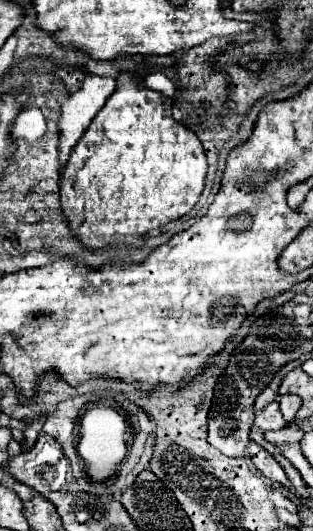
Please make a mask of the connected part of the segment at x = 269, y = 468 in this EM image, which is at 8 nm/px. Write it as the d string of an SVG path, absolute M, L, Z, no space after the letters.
M254 442L248 445L252 462L256 468L267 478L270 478L280 484L285 484L288 481L284 470L278 462L264 448Z

